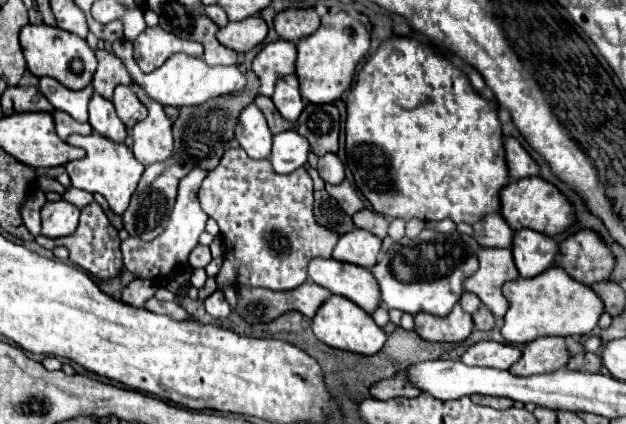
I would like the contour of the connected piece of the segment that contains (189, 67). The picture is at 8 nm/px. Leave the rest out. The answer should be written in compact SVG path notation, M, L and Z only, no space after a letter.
M120 39L120 41L112 43L112 49L124 61L124 65L128 67L132 79L138 85L142 85L142 89L152 99L156 99L162 105L172 105L172 107L202 105L206 99L228 95L228 93L238 93L238 91L242 91L246 87L246 77L240 73L240 69L236 65L230 65L230 67L210 67L210 65L204 63L204 59L196 59L196 57L190 57L190 55L184 55L184 53L176 53L160 69L156 69L156 71L146 75L134 63L132 43Z

